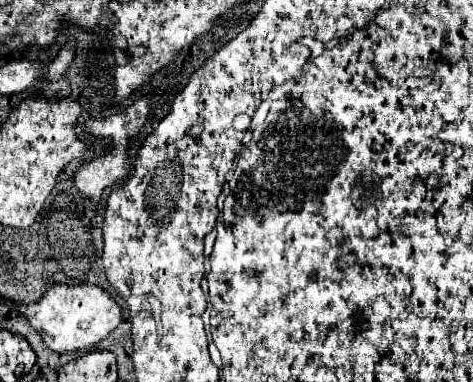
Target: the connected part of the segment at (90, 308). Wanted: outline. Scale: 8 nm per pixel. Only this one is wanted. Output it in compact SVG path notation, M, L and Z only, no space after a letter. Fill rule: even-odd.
M54 283L38 301L38 331L44 343L56 353L68 353L90 347L108 337L122 321L122 307L98 285Z

